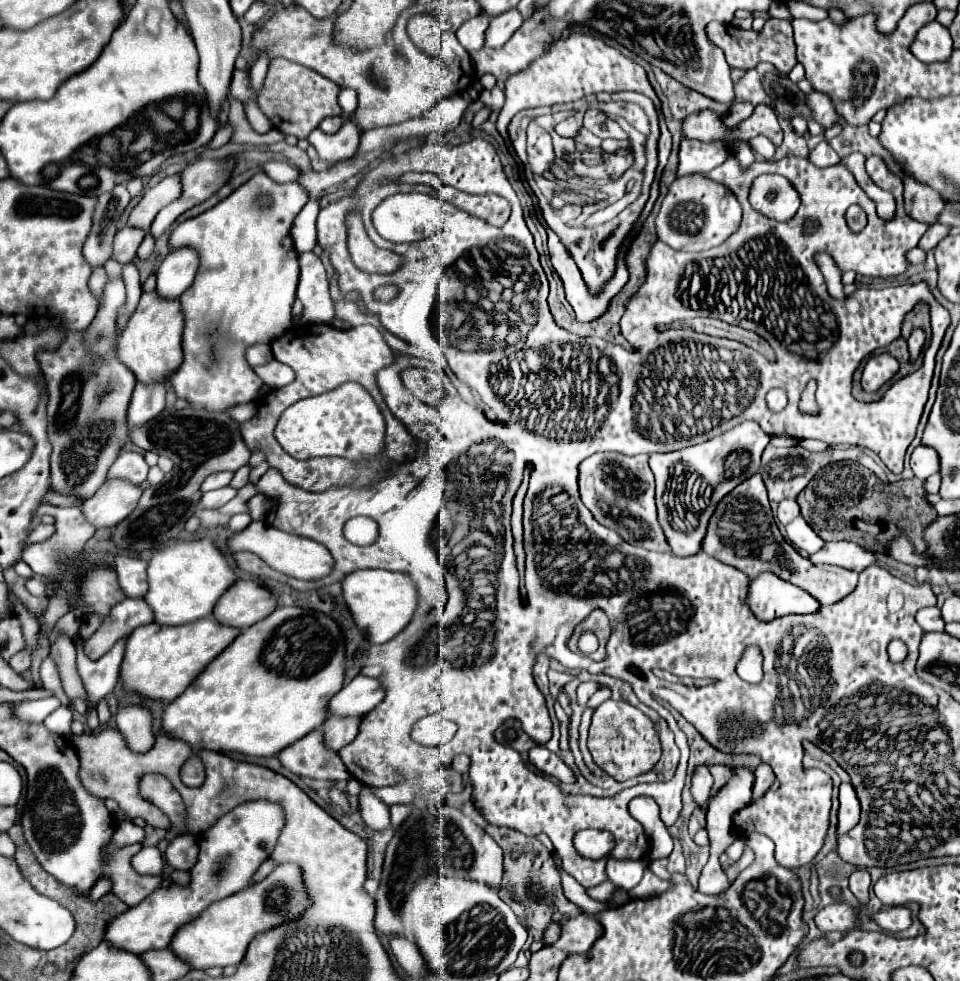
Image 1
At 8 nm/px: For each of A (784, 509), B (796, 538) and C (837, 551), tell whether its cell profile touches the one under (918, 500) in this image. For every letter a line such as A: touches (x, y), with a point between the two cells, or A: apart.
A: touches (799, 507)
B: touches (812, 528)
C: touches (843, 539)

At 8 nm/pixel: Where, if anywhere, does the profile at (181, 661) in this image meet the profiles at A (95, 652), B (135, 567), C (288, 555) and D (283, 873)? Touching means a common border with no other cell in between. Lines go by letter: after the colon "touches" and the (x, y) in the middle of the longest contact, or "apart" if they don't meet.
A: touches (139, 625)
B: apart
C: apart
D: apart

